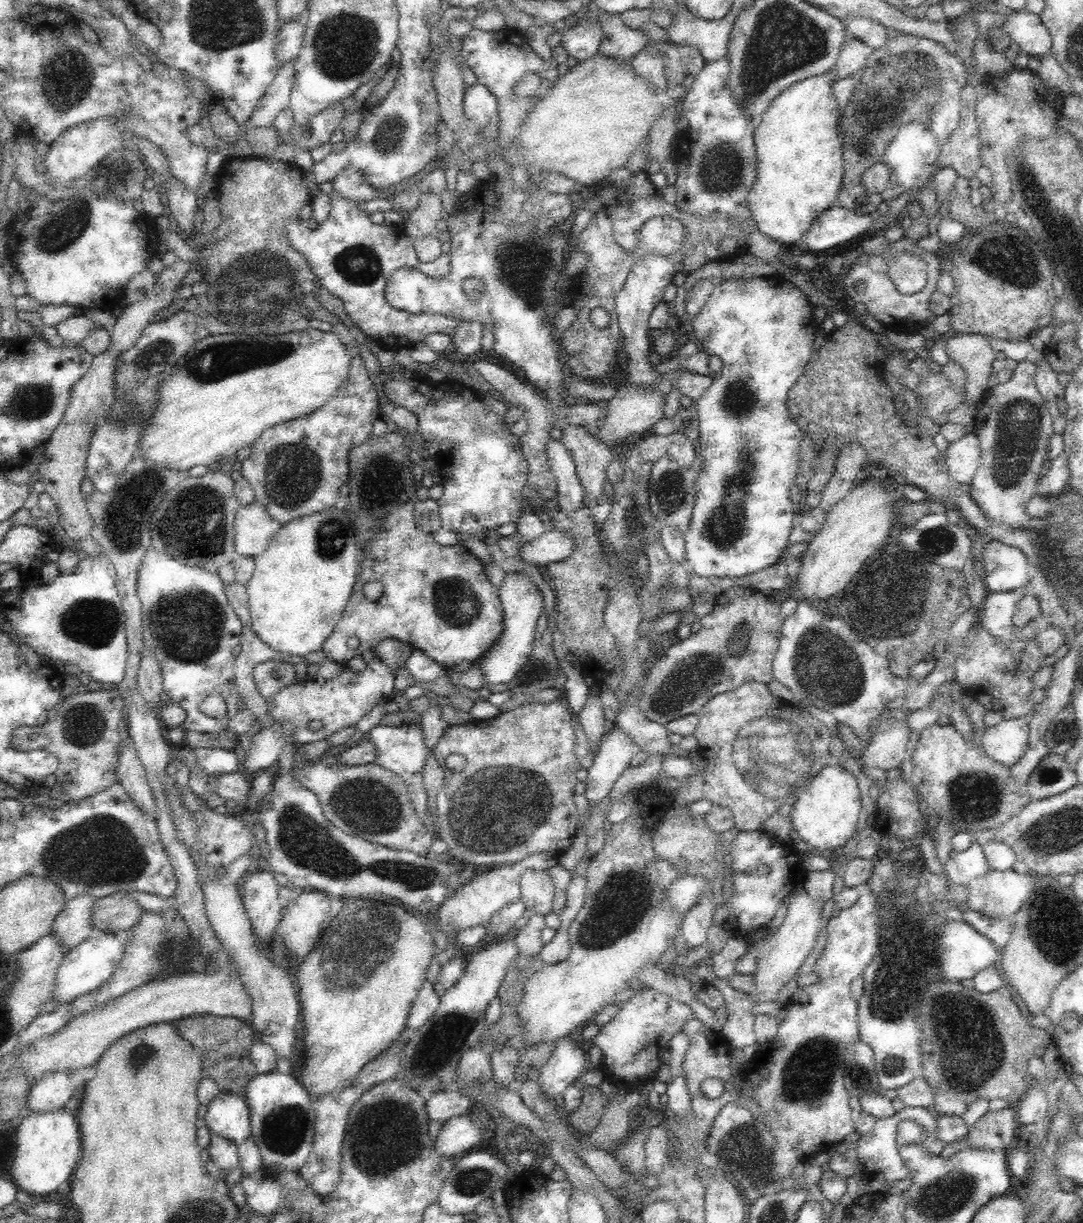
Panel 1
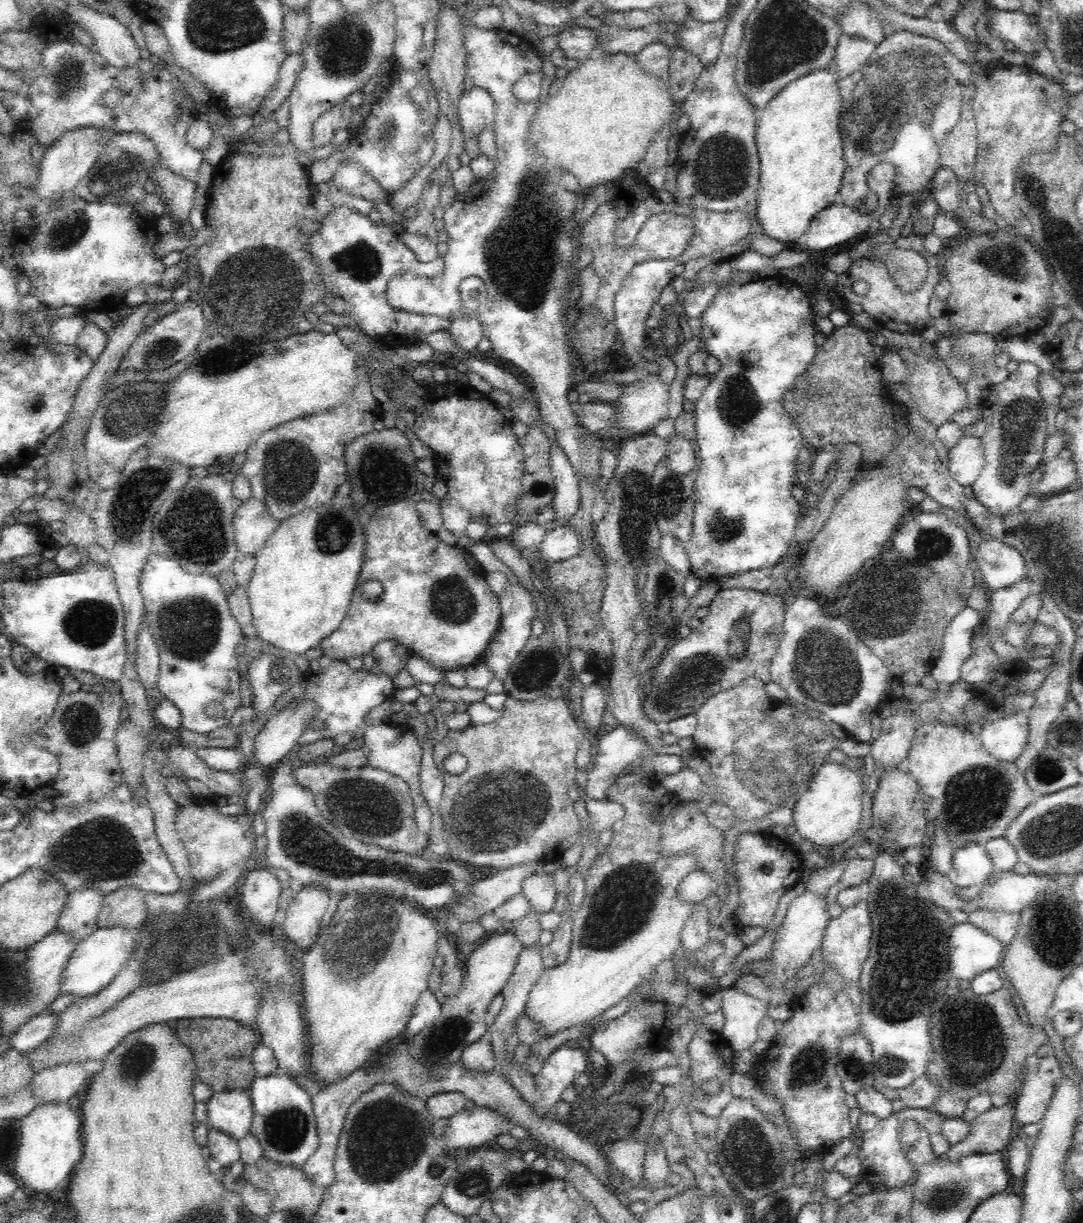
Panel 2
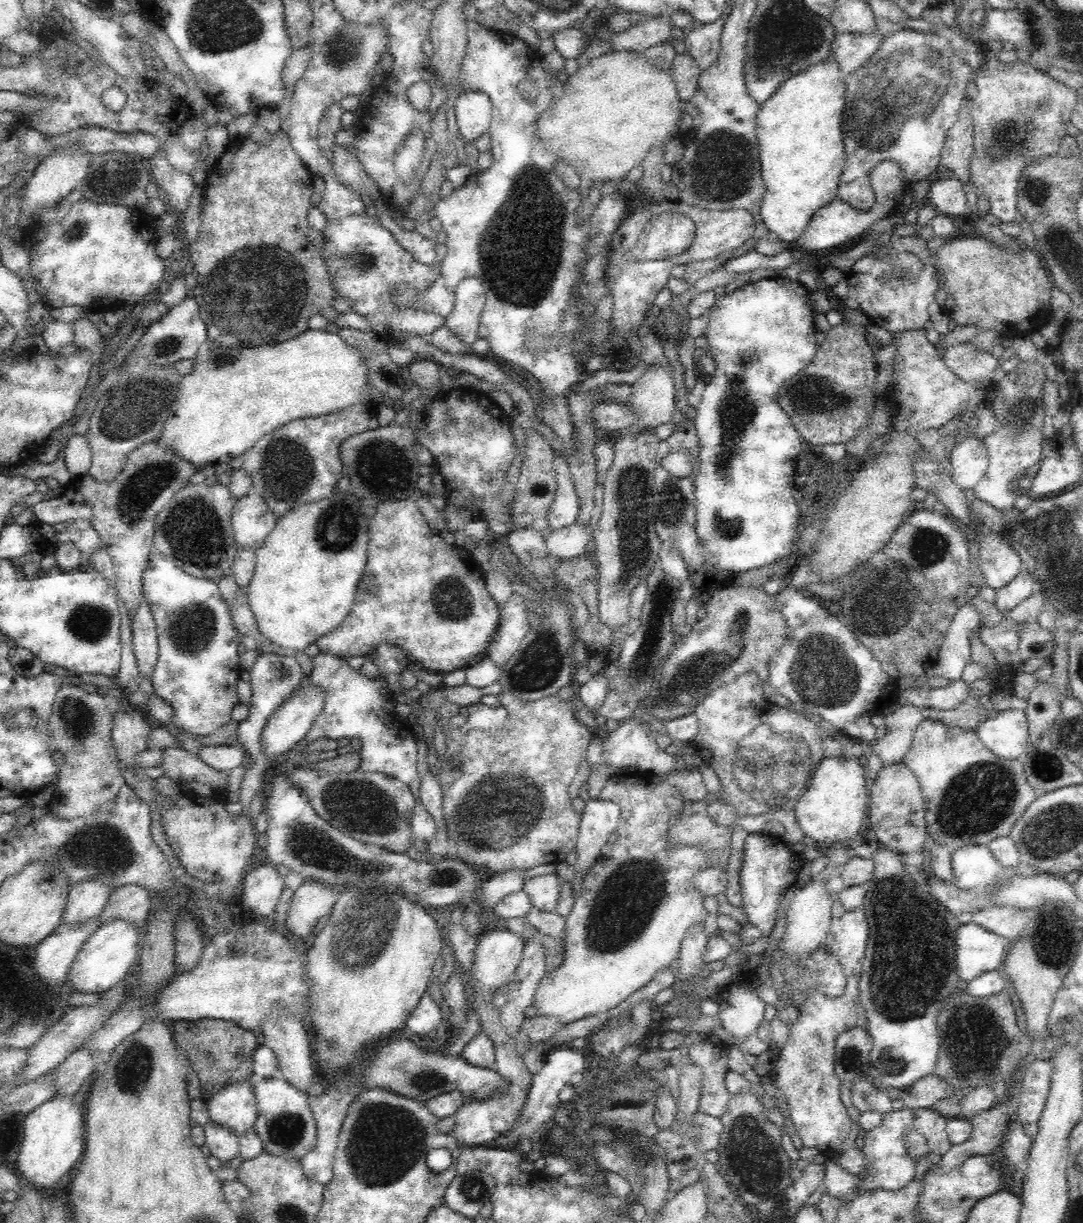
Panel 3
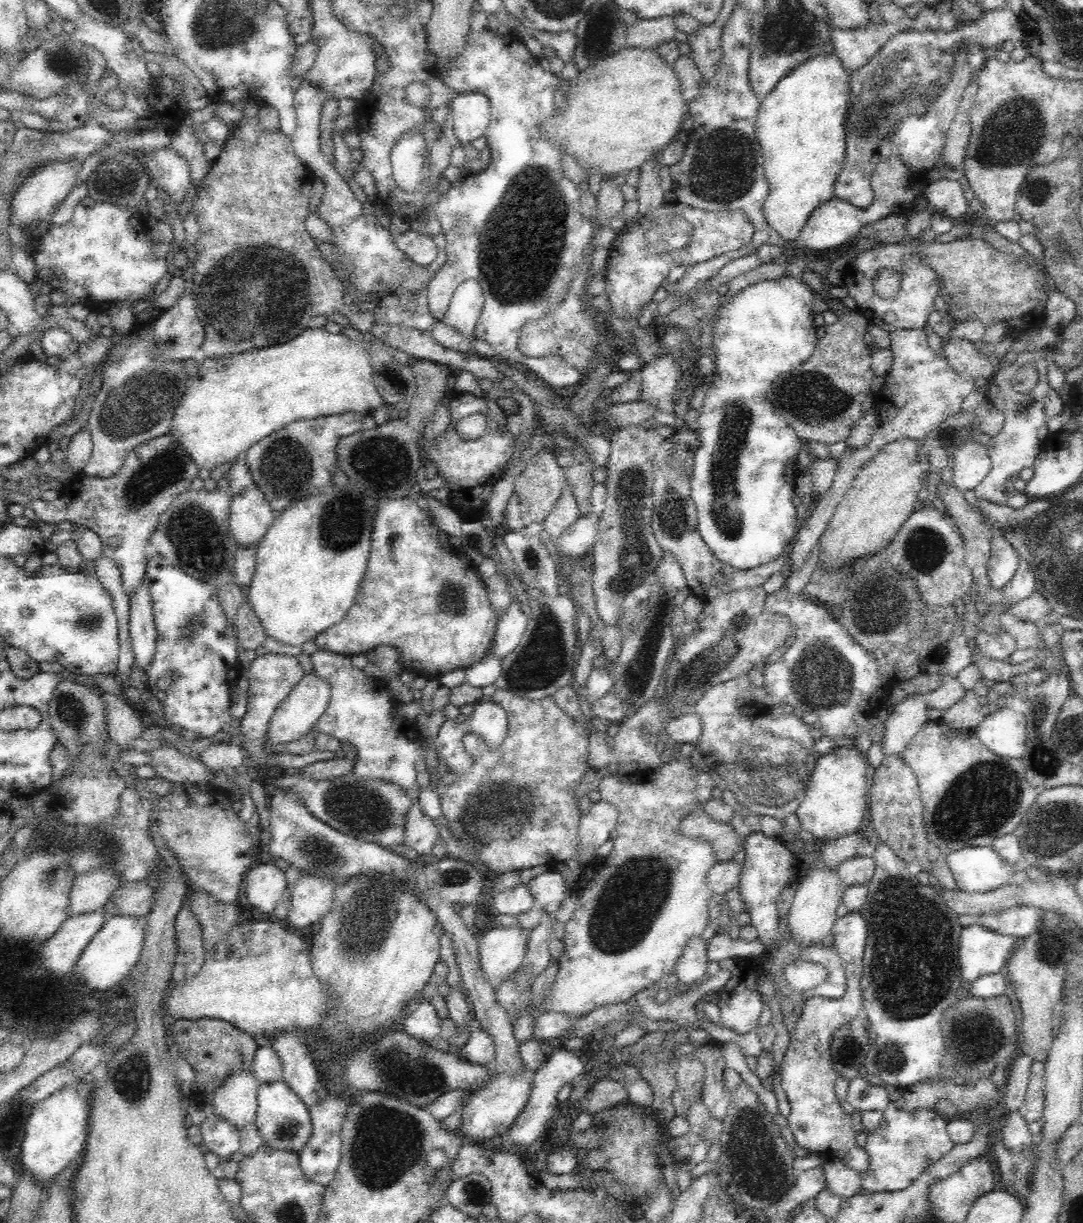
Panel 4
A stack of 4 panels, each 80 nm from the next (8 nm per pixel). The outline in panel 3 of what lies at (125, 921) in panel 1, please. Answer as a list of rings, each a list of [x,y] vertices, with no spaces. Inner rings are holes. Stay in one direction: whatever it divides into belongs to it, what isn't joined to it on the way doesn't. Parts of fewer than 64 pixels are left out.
[[[127,885],[116,887],[108,898],[104,910],[99,914],[101,924],[124,920],[137,927],[142,927],[154,911],[154,900],[150,890],[138,886]]]

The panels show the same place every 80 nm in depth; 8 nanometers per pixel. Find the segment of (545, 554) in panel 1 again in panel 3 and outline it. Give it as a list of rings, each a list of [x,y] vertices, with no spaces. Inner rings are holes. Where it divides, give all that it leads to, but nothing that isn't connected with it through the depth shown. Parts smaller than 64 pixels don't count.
[[[576,522],[558,528],[547,530],[545,535],[546,551],[552,561],[560,559],[574,559],[586,552],[586,546],[592,539],[590,526],[580,525]]]

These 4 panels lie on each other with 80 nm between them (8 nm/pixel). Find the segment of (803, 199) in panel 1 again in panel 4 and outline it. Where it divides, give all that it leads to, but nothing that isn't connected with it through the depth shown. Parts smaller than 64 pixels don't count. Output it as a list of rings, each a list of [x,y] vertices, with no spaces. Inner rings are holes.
[[[824,53],[791,70],[761,102],[756,120],[756,137],[761,147],[763,172],[769,185],[762,212],[770,228],[785,241],[798,238],[813,210],[834,197],[836,182],[845,162],[845,121],[849,94],[849,76],[842,61],[834,53]]]

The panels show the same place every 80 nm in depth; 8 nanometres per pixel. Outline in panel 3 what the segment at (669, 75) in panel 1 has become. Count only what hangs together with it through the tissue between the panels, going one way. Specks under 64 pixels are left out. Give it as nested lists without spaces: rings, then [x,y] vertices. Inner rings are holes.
[[[685,51],[674,56],[669,70],[672,81],[676,85],[678,97],[682,102],[690,100],[690,97],[698,88],[699,74],[701,70],[696,61]]]

